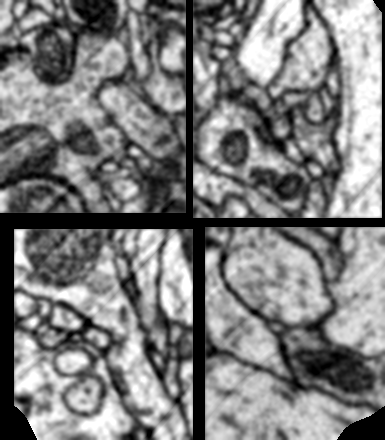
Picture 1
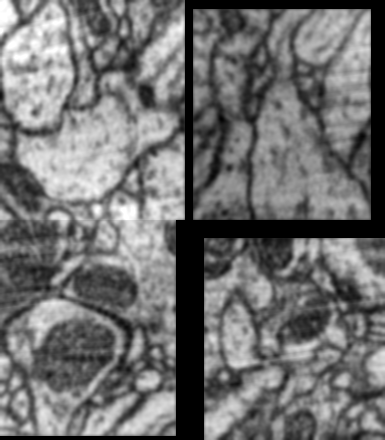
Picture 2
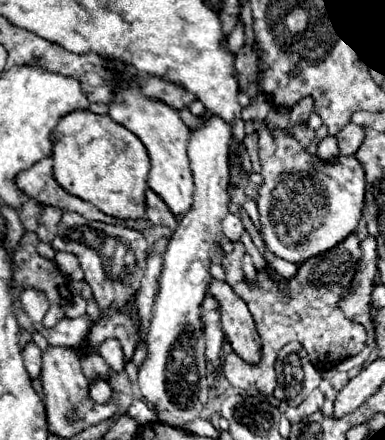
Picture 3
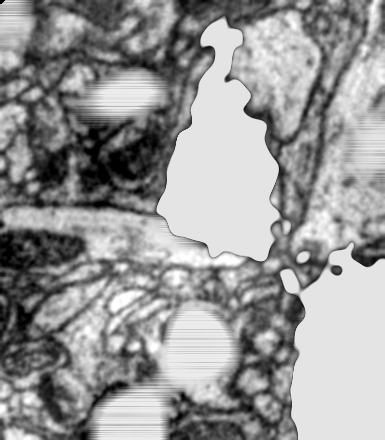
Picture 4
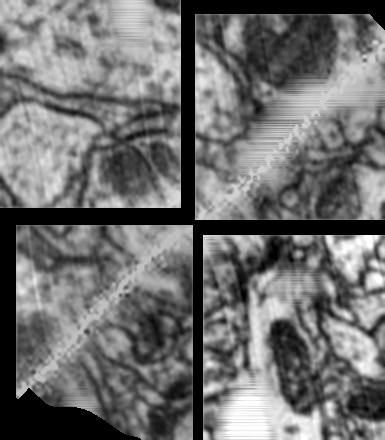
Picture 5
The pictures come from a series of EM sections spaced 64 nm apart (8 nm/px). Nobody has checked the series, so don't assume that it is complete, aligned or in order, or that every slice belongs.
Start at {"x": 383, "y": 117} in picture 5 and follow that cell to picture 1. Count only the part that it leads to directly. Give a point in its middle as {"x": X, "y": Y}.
{"x": 23, "y": 305}

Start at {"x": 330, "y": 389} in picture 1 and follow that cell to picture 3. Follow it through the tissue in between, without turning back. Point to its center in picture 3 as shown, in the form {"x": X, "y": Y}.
{"x": 98, "y": 78}

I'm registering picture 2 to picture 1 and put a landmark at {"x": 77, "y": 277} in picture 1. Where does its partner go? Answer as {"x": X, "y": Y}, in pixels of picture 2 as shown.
{"x": 53, "y": 386}

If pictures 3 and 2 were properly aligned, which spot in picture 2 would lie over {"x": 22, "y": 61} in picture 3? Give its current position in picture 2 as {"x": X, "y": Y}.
{"x": 36, "y": 197}

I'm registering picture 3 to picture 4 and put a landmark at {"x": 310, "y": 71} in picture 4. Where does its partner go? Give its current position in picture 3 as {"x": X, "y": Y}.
{"x": 38, "y": 74}

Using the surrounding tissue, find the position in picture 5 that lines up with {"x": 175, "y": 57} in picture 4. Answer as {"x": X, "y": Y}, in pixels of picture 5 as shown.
{"x": 67, "y": 272}

